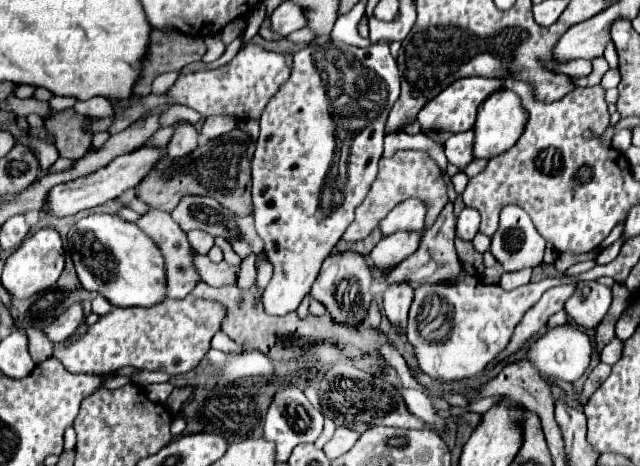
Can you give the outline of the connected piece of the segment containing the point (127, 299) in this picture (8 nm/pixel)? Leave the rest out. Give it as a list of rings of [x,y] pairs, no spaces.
[[[92,214],[70,228],[68,246],[80,284],[102,294],[114,306],[154,306],[164,300],[164,258],[136,224],[116,214]]]

